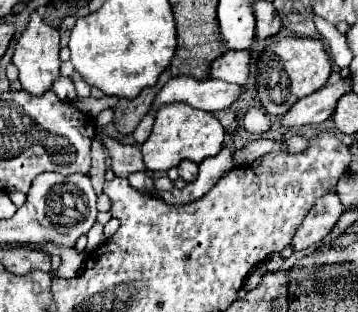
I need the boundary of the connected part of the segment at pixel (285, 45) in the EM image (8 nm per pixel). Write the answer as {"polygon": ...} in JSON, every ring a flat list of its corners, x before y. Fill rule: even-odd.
{"polygon":[[297,36,283,38,283,40,267,46,265,52,261,54,259,80,257,80,259,94,257,96,263,104,263,108,267,110,267,114,283,116,285,112,289,112,289,108,293,108,293,104,297,100,309,96,315,90,319,90,321,86,325,86,331,76,331,70,333,70,333,62,319,40,297,38]]}

